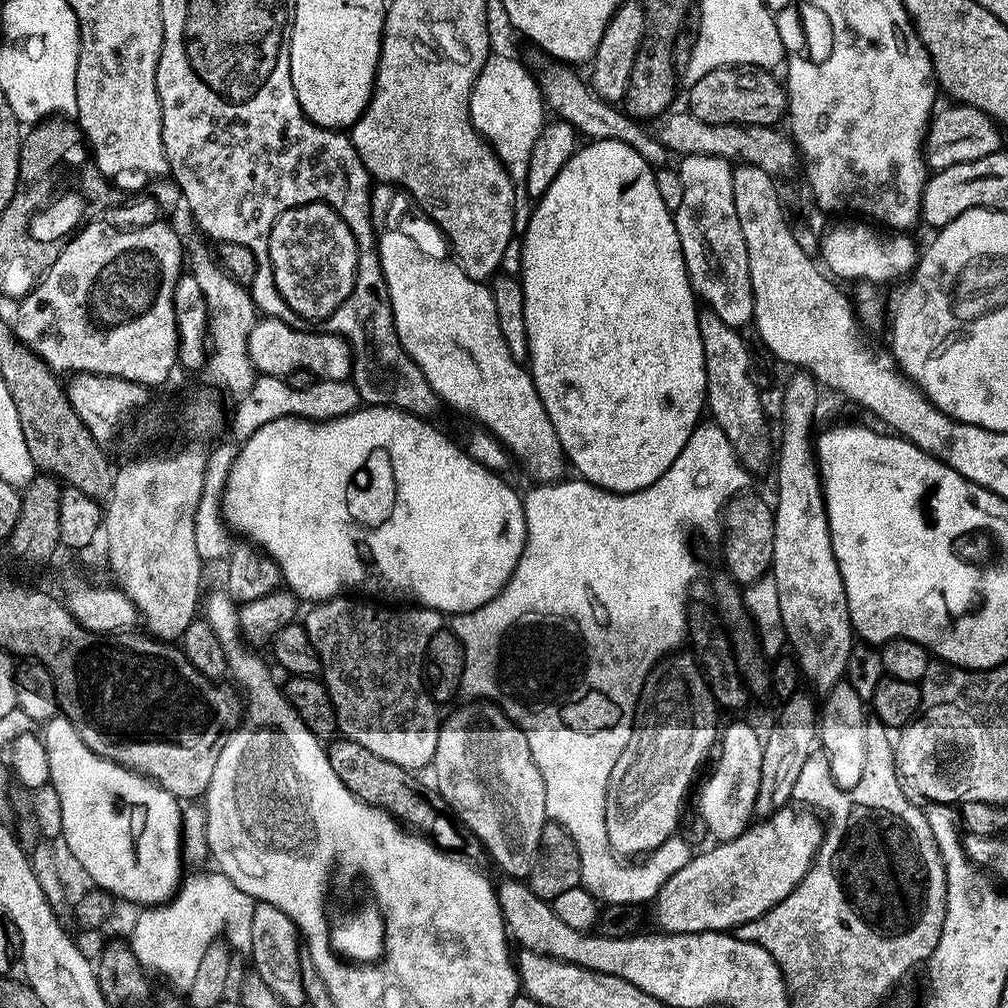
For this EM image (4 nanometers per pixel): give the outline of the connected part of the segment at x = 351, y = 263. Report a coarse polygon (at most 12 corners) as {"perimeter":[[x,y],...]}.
{"perimeter":[[328,204],[284,211],[283,301],[322,322],[353,292],[357,240]]}

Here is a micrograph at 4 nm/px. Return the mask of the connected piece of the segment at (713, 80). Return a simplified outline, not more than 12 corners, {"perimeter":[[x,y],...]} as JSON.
{"perimeter":[[751,64],[710,70],[687,111],[711,124],[779,125],[785,85]]}

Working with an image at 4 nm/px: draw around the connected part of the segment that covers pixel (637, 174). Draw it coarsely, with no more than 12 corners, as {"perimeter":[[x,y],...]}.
{"perimeter":[[592,140],[522,229],[567,463],[637,492],[706,408],[653,166]]}

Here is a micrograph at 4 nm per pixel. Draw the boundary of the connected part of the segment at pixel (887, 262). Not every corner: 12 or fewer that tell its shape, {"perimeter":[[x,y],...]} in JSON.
{"perimeter":[[840,224],[819,259],[841,281],[877,286],[911,277],[908,234]]}

